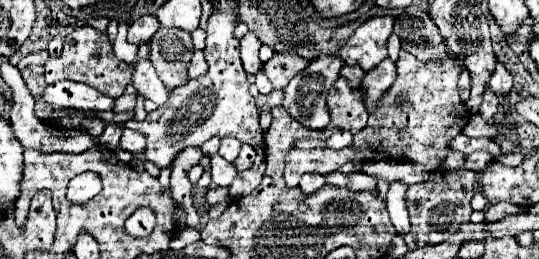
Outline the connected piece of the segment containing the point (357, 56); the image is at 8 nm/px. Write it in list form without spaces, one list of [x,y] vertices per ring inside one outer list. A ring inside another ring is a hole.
[[[374,17],[360,25],[350,41],[340,49],[340,57],[346,65],[360,65],[364,71],[372,71],[388,57],[386,41],[392,35],[392,17]]]

